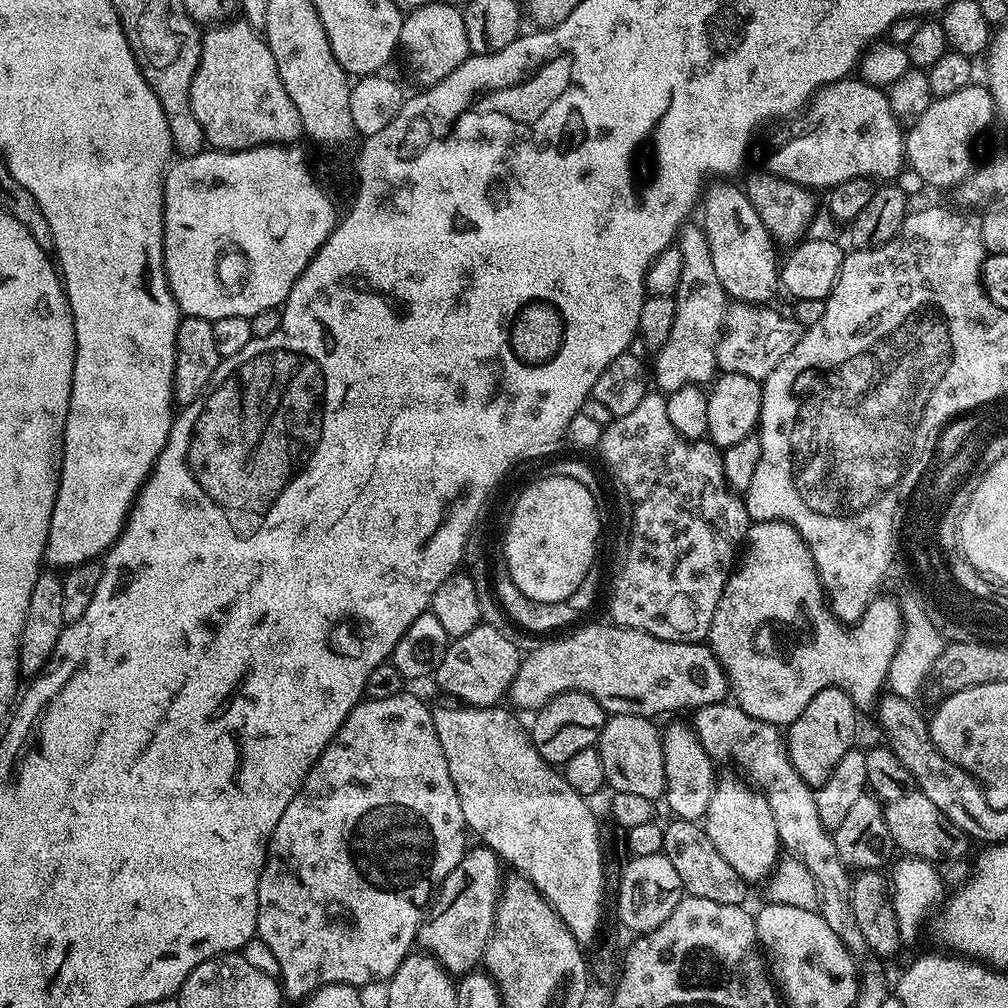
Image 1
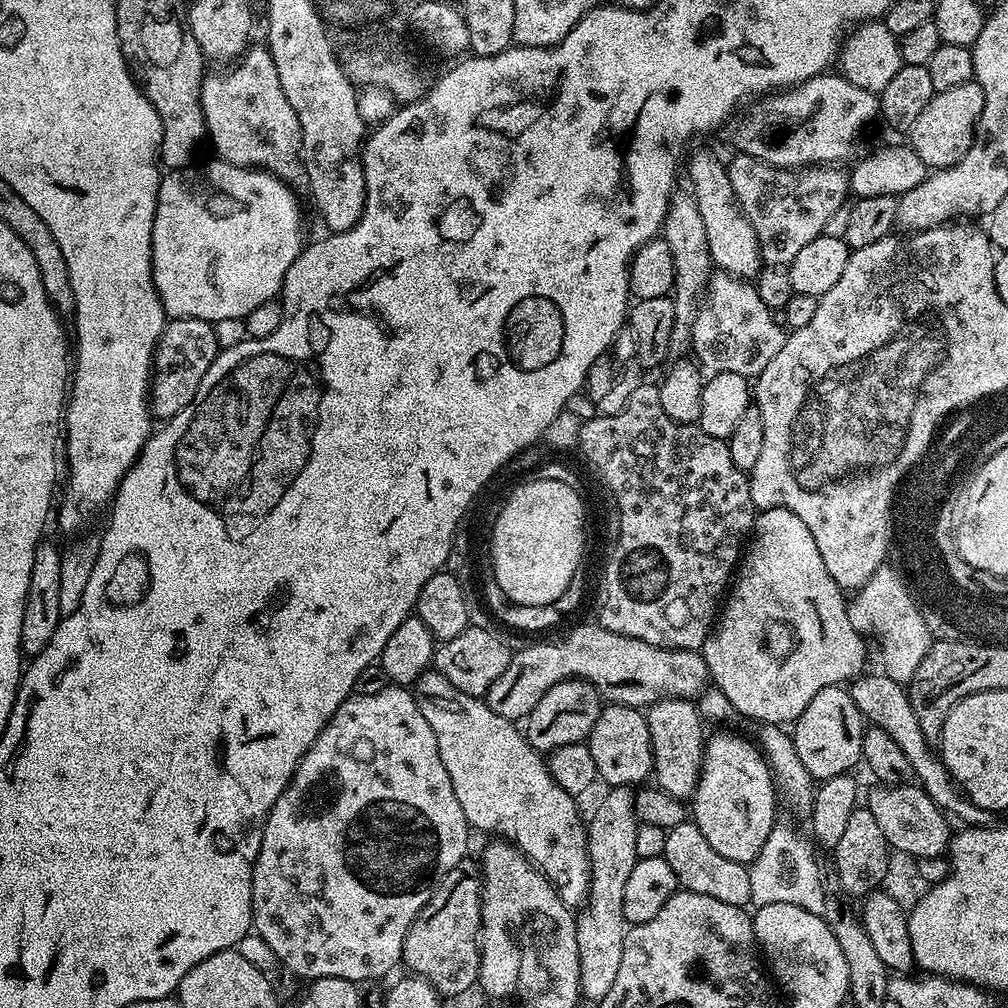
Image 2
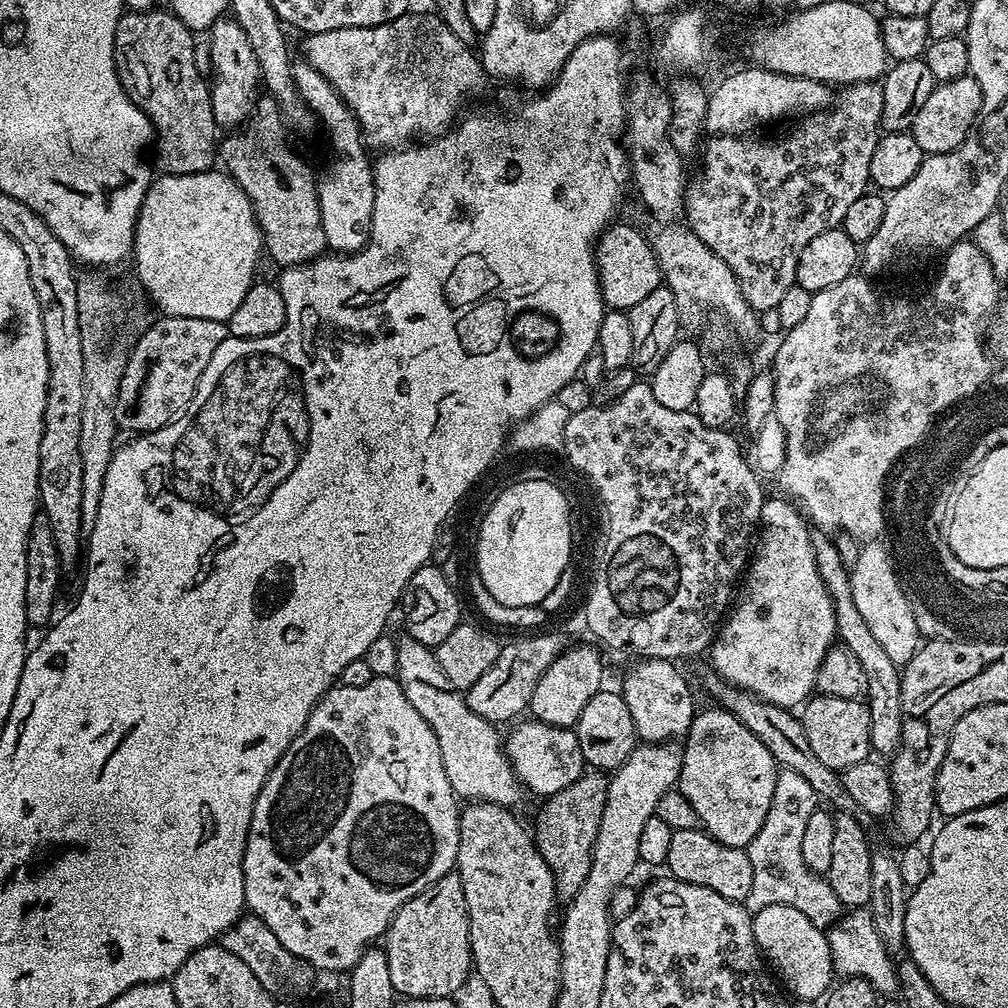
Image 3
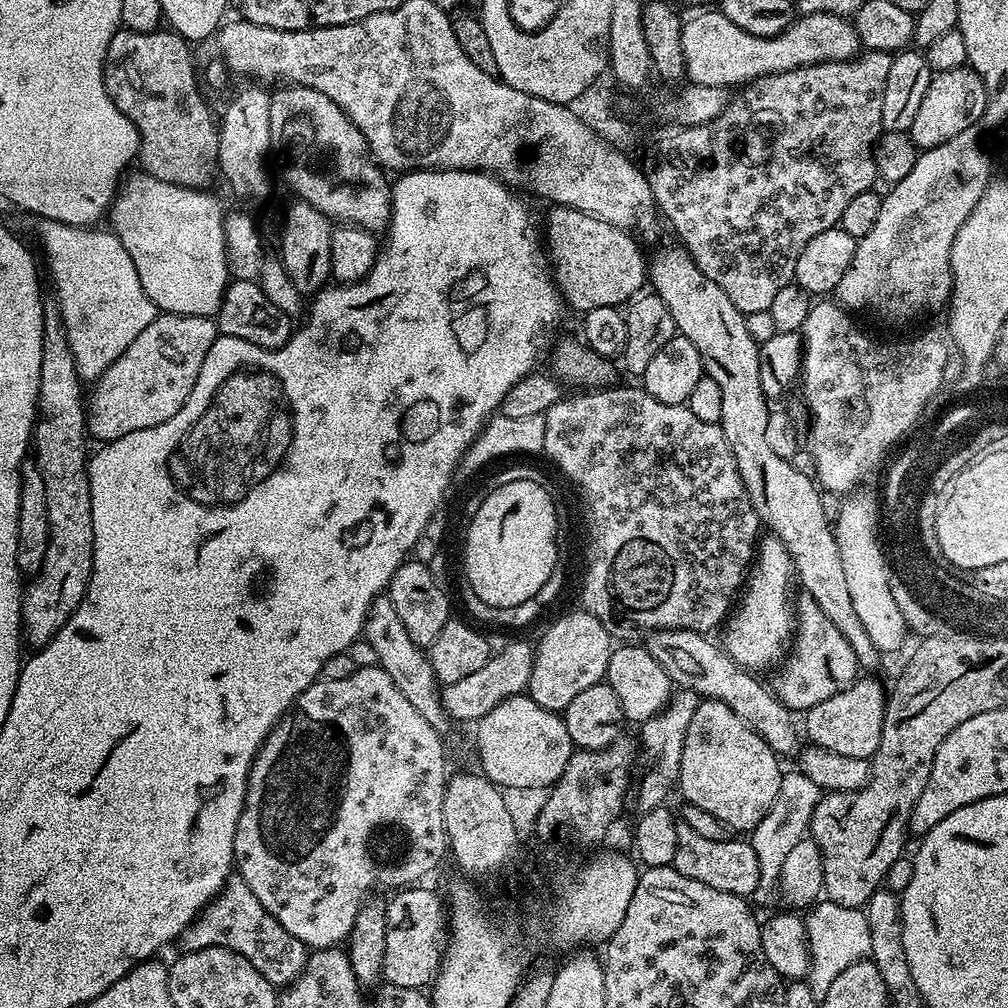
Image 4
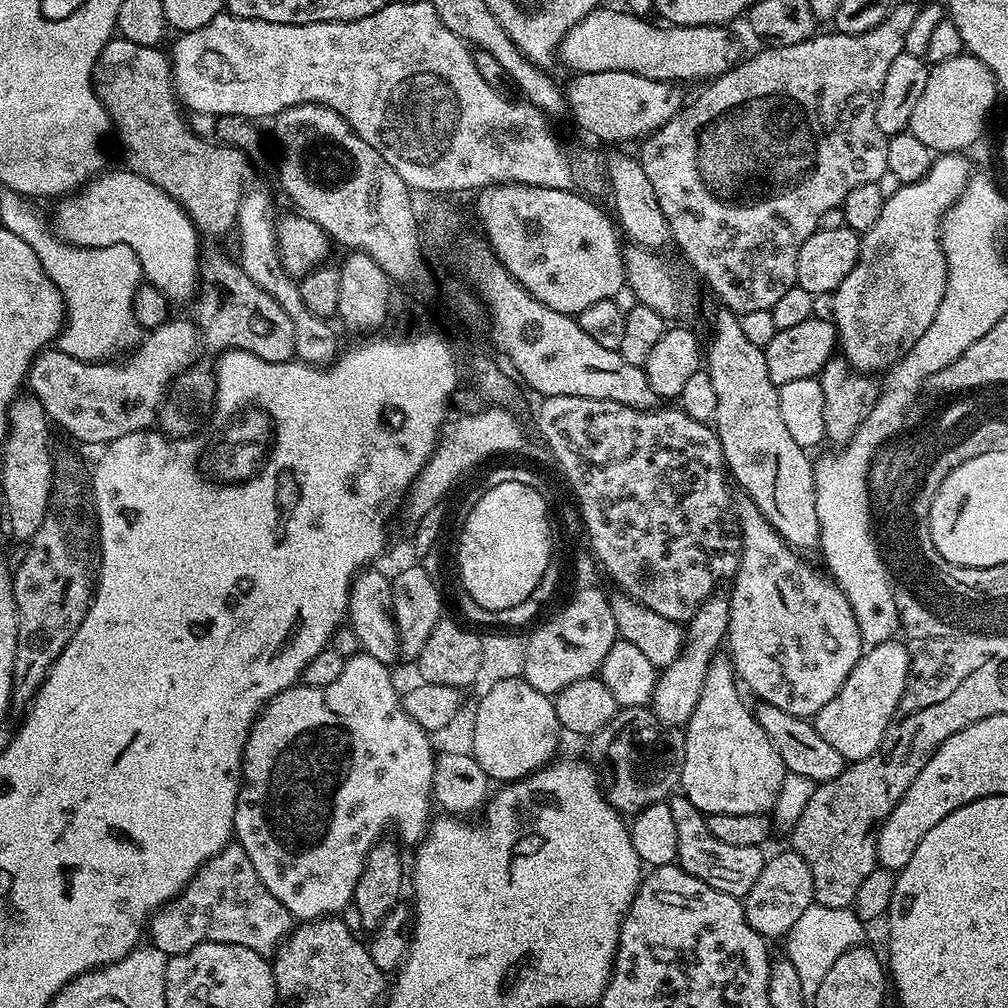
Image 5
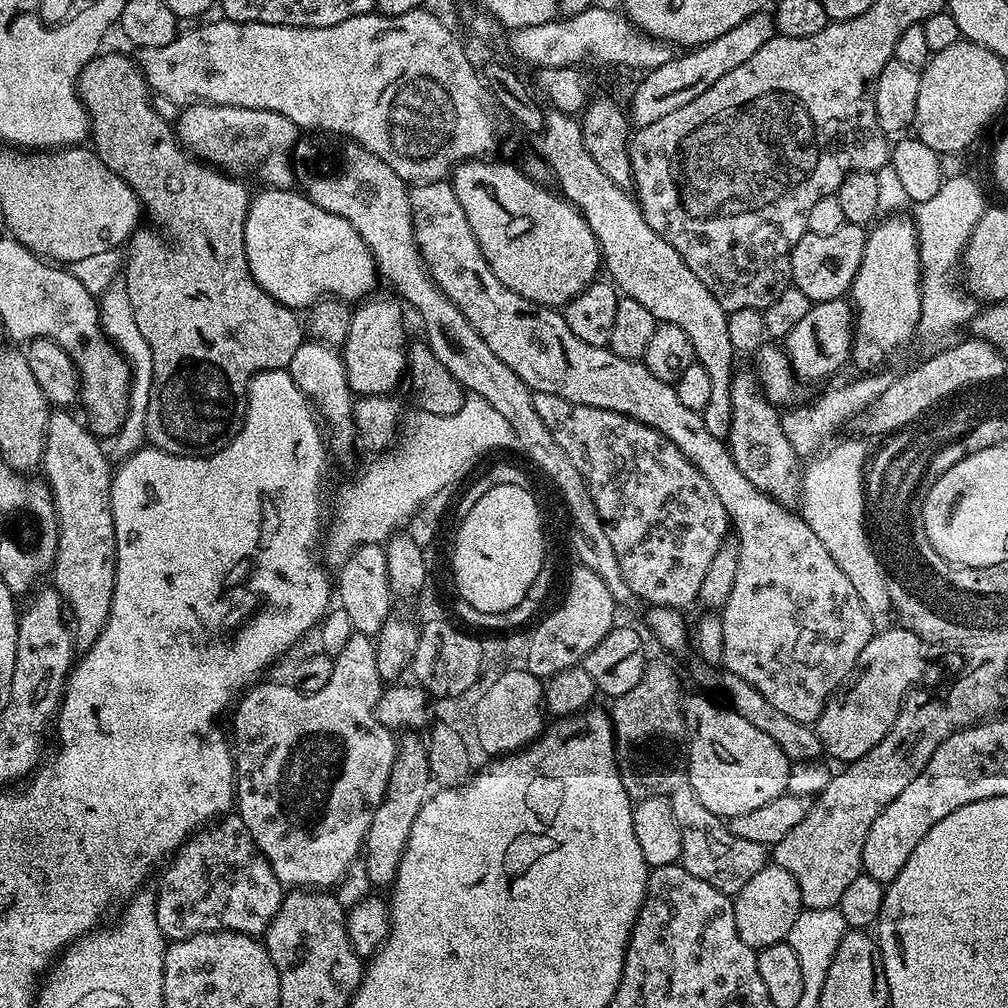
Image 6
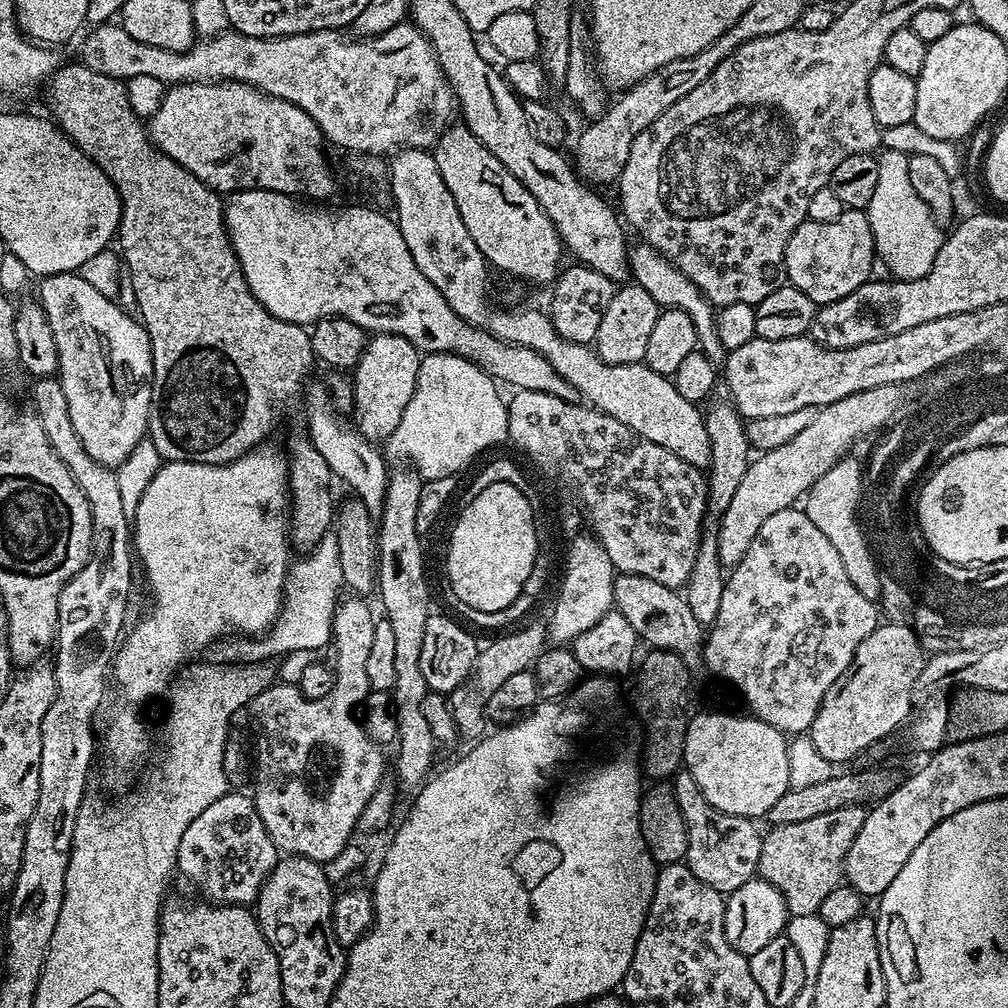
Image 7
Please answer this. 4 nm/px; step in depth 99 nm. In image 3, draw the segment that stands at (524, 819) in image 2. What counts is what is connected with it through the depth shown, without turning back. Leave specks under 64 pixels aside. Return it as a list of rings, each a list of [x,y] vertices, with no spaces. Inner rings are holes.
[[[401,635],[397,639],[398,666],[396,679],[400,681],[410,706],[426,718],[430,730],[438,738],[438,750],[442,750],[442,766],[446,766],[446,778],[450,778],[450,786],[457,797],[468,802],[500,804],[511,809],[512,804],[520,800],[522,785],[517,780],[508,754],[504,751],[502,736],[499,736],[497,725],[486,718],[478,718],[474,710],[470,710],[465,693],[453,688],[450,678],[442,674],[442,666],[438,666],[438,658],[433,649],[418,642],[413,636]]]

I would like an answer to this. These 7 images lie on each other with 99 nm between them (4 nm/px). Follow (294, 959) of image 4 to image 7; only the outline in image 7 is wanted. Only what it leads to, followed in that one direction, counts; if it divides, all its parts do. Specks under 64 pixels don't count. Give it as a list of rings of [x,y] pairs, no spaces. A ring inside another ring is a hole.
[[[229,790],[218,802],[210,802],[190,826],[186,826],[186,834],[182,834],[182,842],[178,846],[175,871],[192,888],[201,892],[205,901],[214,904],[255,905],[258,894],[266,882],[266,878],[274,870],[278,859],[278,850],[266,834],[266,826],[262,826],[262,818],[258,818],[256,802],[251,795],[244,796],[236,790]]]

